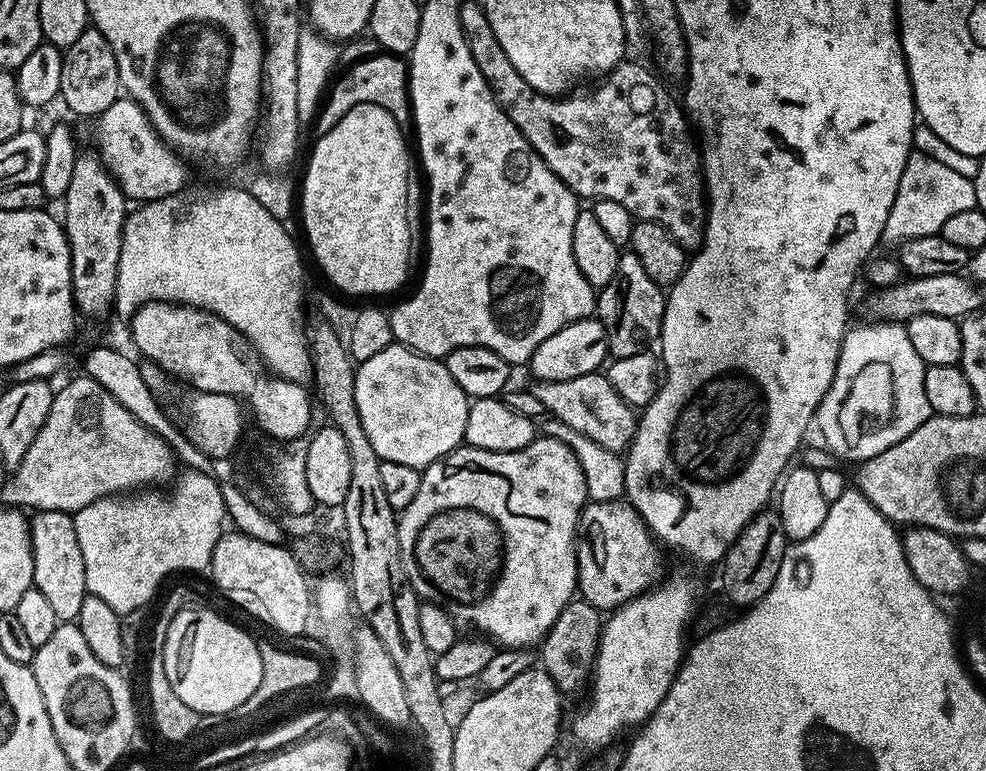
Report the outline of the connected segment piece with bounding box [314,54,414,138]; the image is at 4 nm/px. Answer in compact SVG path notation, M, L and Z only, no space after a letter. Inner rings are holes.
M396 54L379 55L372 56L369 60L358 61L340 81L337 82L336 80L331 85L330 91L327 93L314 121L317 137L322 137L330 130L334 130L334 126L338 126L338 118L342 118L342 114L346 114L346 110L350 110L359 104L382 106L391 114L394 122L398 122L398 126L406 138L413 135L414 121L408 90L408 69L405 61Z

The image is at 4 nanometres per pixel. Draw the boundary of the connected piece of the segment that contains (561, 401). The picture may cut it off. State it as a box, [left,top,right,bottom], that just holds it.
[530,372,637,454]

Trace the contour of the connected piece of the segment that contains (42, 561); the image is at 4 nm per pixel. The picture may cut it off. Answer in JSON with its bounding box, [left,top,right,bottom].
[31,510,87,622]

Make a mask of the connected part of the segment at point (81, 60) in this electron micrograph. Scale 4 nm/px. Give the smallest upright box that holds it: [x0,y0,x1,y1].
[59,26,122,118]

